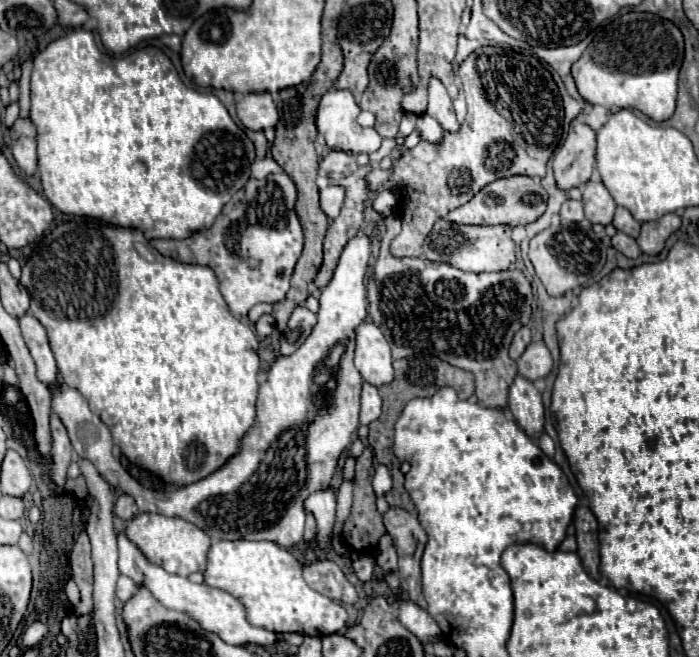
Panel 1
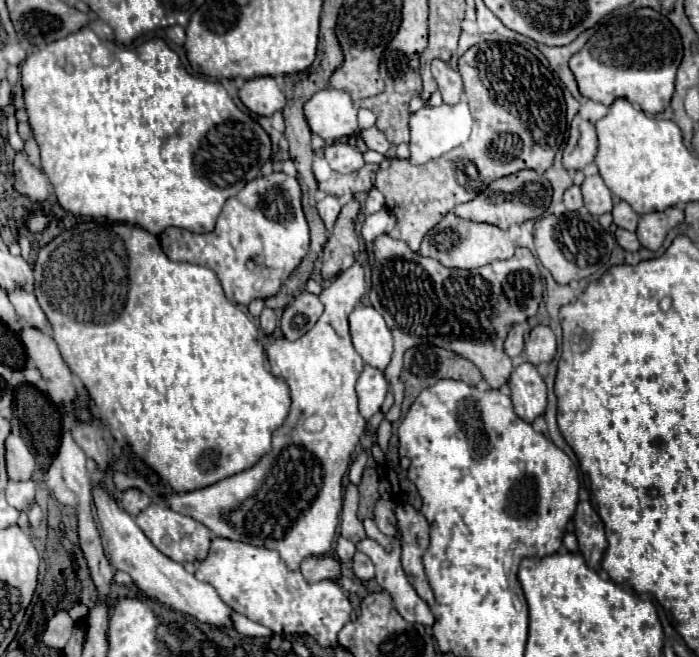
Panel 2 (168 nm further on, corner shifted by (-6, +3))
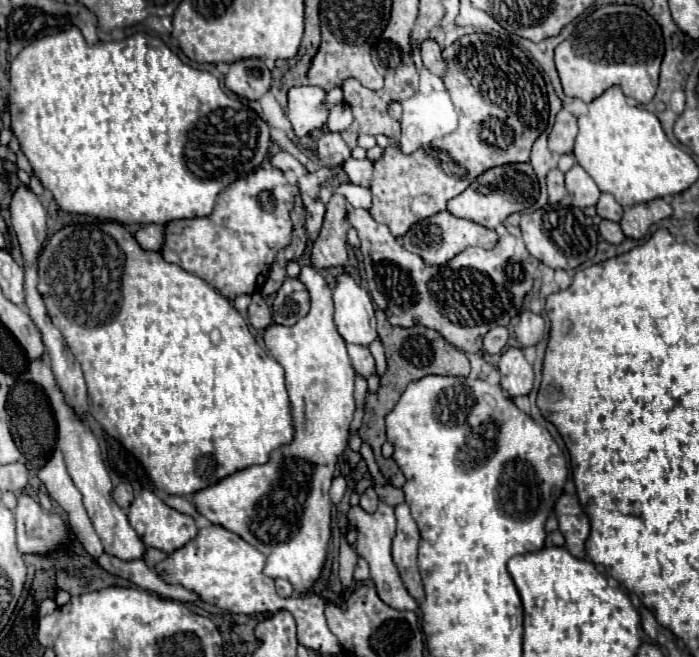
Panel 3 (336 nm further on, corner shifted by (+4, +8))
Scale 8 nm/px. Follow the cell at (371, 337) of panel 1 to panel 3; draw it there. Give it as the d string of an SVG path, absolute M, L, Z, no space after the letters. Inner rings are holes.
M340 274L332 290L334 322L340 336L350 344L366 344L376 338L374 302L350 274Z

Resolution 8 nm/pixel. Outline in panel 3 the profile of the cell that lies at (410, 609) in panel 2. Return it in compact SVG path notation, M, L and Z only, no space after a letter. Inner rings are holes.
M380 502L374 514L364 512L360 506L354 506L348 512L348 520L356 526L356 534L358 534L358 544L356 544L356 554L362 556L368 564L370 564L370 578L376 586L376 592L380 596L382 602L390 604L392 608L402 608L402 610L416 610L416 600L408 594L406 586L402 584L398 570L392 562L392 554L390 554L390 546L392 546L392 538L394 538L394 530L396 530L396 518L394 518L394 508L390 508L388 504Z

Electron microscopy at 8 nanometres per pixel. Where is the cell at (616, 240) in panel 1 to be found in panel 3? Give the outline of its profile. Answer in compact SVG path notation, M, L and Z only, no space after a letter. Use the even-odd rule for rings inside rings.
M602 220L600 226L598 226L598 232L610 244L620 244L624 240L624 234L620 230L620 224L616 224L612 220Z

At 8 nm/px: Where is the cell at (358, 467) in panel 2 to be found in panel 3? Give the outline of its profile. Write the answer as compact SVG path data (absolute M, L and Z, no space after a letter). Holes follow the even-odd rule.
M344 476L334 478L332 480L332 488L330 488L330 500L332 500L332 504L340 504L344 492L346 492L346 480L344 480Z

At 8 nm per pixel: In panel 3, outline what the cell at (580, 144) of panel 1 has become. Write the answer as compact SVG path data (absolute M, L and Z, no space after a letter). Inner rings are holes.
M560 110L548 136L548 148L556 154L570 154L574 148L576 134L578 134L576 116L570 114L568 110Z

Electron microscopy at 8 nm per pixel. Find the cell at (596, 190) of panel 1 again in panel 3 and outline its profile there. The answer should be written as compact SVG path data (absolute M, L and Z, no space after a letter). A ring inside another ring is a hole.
M574 164L566 172L566 190L568 190L570 198L572 198L572 204L578 206L578 208L594 206L598 202L598 196L600 196L600 190L598 190L596 182L578 164Z

